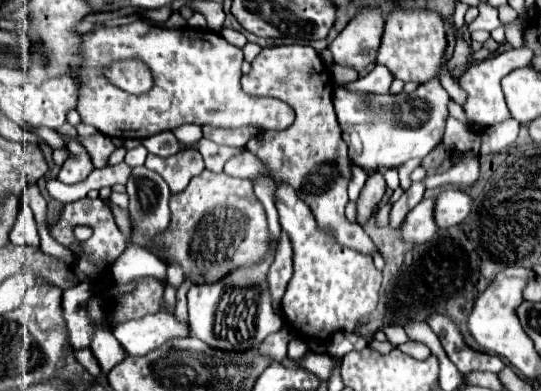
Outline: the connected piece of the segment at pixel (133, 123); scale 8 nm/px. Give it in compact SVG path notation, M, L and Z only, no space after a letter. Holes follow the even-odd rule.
M131 22L127 26L97 28L81 38L83 66L77 72L81 122L95 126L101 134L121 140L143 140L153 134L175 130L181 124L211 124L239 128L255 124L261 130L289 128L295 120L291 106L277 98L257 98L241 90L241 48L229 44L215 32L189 28L169 30ZM117 60L141 60L153 74L153 86L145 94L129 94L105 78L105 70Z

